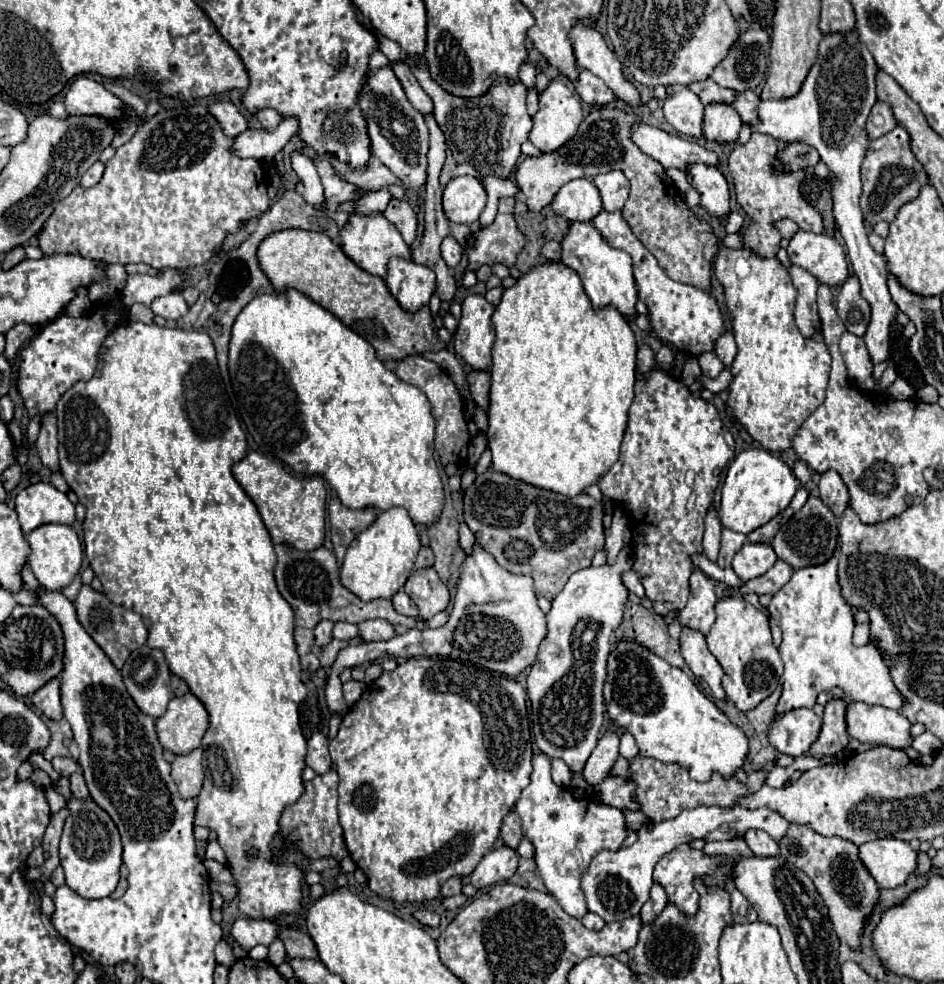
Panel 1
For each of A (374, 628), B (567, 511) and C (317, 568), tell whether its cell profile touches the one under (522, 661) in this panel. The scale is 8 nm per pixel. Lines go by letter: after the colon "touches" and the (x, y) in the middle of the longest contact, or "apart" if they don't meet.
A: touches (377, 641)
B: touches (507, 569)
C: touches (418, 629)

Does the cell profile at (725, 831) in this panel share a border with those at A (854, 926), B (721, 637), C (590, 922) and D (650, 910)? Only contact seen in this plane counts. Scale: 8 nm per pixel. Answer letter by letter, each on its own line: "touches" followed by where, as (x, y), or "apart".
A: touches (785, 833)
B: apart
C: touches (598, 915)
D: touches (646, 900)

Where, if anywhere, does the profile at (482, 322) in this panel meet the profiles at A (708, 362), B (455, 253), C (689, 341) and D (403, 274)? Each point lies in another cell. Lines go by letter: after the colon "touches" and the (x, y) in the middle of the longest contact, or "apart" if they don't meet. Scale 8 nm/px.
A: apart
B: apart
C: apart
D: apart

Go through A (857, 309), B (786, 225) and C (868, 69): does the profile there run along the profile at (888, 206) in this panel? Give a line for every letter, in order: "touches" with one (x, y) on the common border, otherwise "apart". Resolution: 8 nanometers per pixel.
A: apart
B: apart
C: touches (861, 185)

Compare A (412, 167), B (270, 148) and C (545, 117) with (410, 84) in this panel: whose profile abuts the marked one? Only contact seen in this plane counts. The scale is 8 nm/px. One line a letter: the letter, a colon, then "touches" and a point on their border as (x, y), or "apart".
A: touches (405, 93)
B: apart
C: apart

